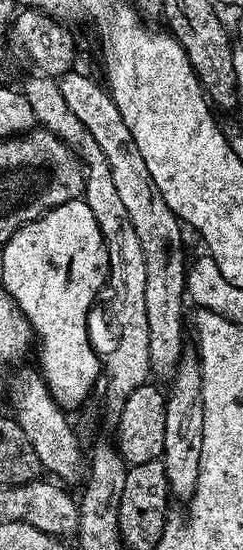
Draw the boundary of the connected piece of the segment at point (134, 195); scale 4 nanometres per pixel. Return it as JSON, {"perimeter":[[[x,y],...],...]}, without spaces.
{"perimeter":[[[69,72],[59,79],[58,85],[66,100],[66,108],[86,124],[90,136],[98,140],[98,148],[110,164],[110,177],[114,180],[118,197],[134,224],[134,233],[142,243],[142,256],[146,256],[146,320],[150,323],[150,364],[155,377],[171,379],[182,361],[184,334],[184,302],[186,304],[186,262],[184,264],[184,238],[180,235],[182,223],[175,212],[162,200],[162,192],[150,180],[150,172],[142,161],[142,152],[122,120],[122,112],[114,104],[107,89],[99,81],[84,74]]]}

